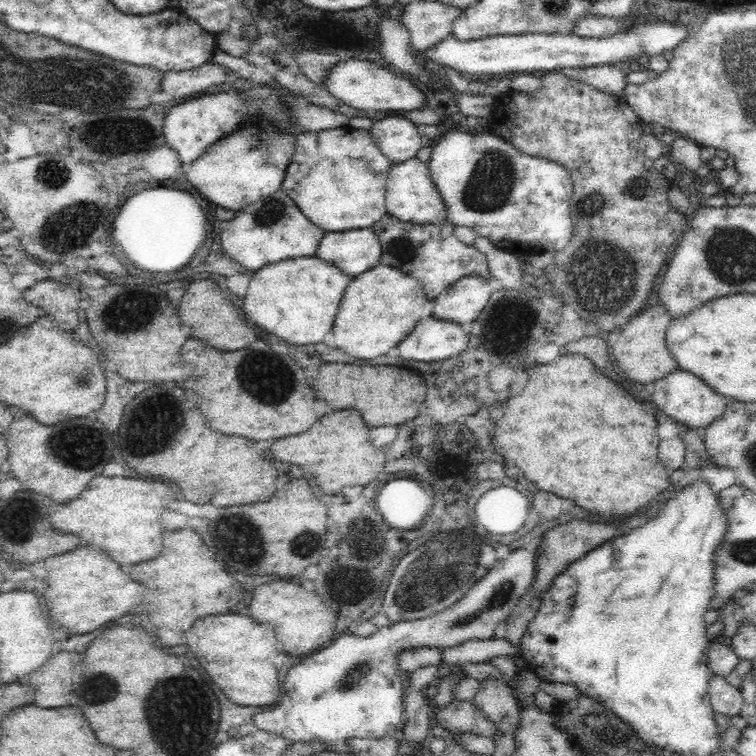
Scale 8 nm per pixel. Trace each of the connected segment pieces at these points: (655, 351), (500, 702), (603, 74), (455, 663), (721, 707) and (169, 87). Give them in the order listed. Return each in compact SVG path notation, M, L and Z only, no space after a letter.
M654 301L645 312L630 320L624 328L610 337L610 354L613 361L625 372L628 379L646 385L679 368L665 343L666 327L671 322L666 307Z
M505 676L482 679L472 701L496 725L497 732L513 734L520 720L520 711Z
M614 64L588 66L588 68L561 68L568 78L585 82L606 94L622 97L626 88L626 70Z
M505 636L499 639L470 639L456 646L443 648L442 661L454 668L469 662L489 662L494 656L512 657L520 652L520 647L510 644Z
M713 676L709 682L708 696L717 717L731 719L741 714L743 696L740 688L730 685L724 676Z
M208 60L196 68L165 73L160 92L169 93L173 98L192 96L219 85L228 76L230 72L222 64Z

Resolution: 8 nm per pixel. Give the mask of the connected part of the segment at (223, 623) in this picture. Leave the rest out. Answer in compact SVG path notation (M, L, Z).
M210 614L200 618L188 632L188 646L208 676L224 694L240 706L274 704L280 696L280 682L274 666L276 638L270 624L258 624L242 614Z

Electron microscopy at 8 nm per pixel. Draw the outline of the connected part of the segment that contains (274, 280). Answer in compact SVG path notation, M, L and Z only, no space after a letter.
M315 256L281 260L254 274L244 296L244 312L260 328L290 344L316 344L332 330L346 284L348 276L340 268Z

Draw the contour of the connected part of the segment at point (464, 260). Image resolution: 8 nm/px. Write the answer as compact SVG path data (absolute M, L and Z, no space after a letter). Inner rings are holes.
M386 213L378 222L372 226L374 232L378 235L381 242L381 259L380 263L394 268L399 268L402 272L414 277L420 287L424 290L425 296L429 301L438 298L438 294L446 291L454 282L464 276L483 276L486 280L490 280L490 269L486 256L482 254L474 245L466 245L462 243L454 232L455 225L448 219L441 223L424 223L414 224Z

